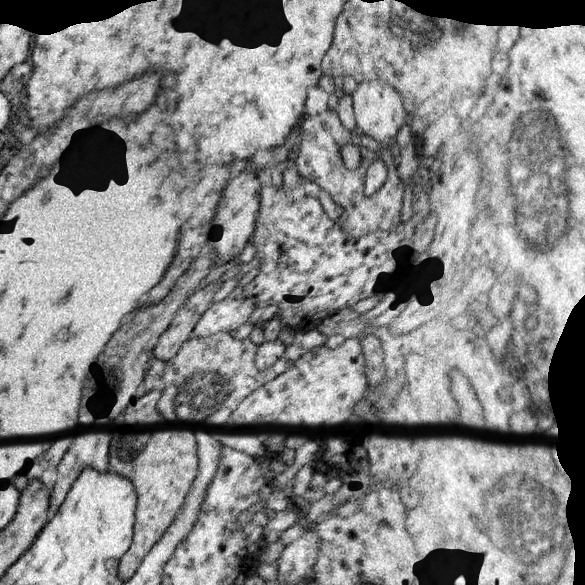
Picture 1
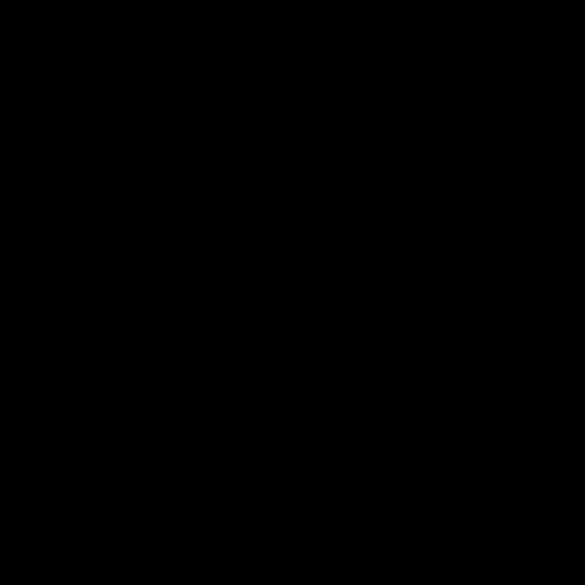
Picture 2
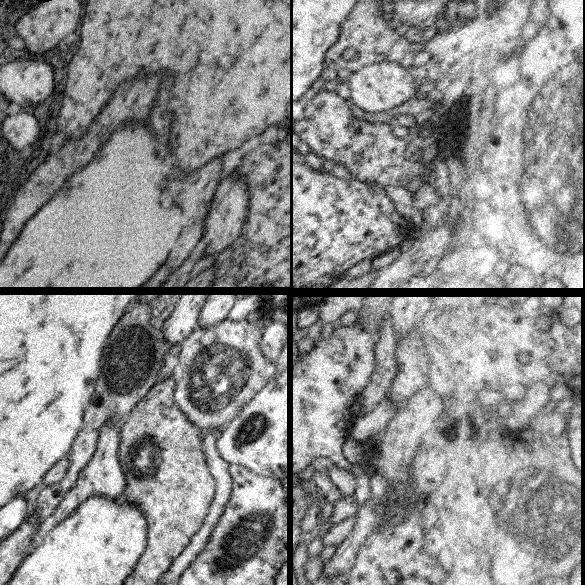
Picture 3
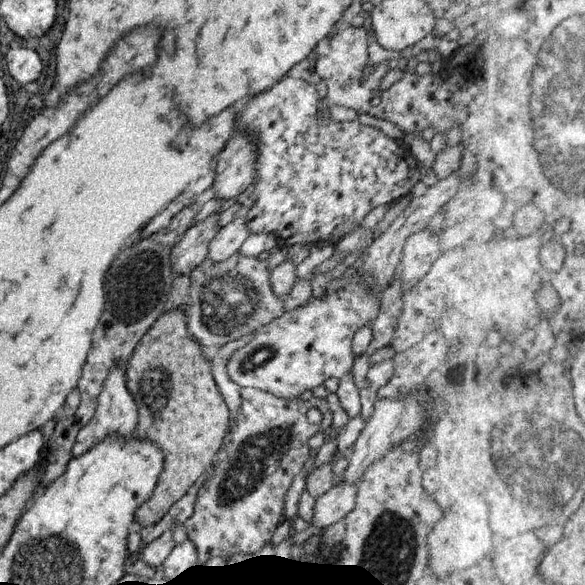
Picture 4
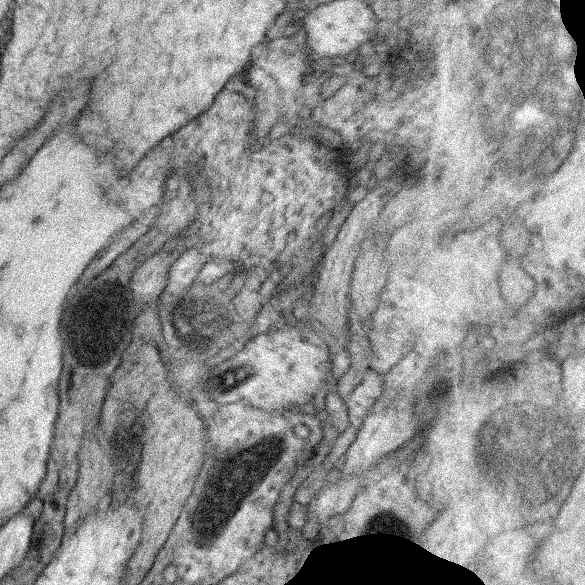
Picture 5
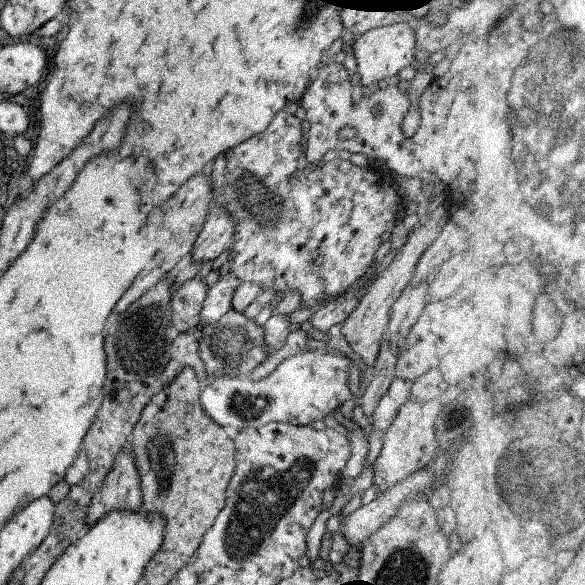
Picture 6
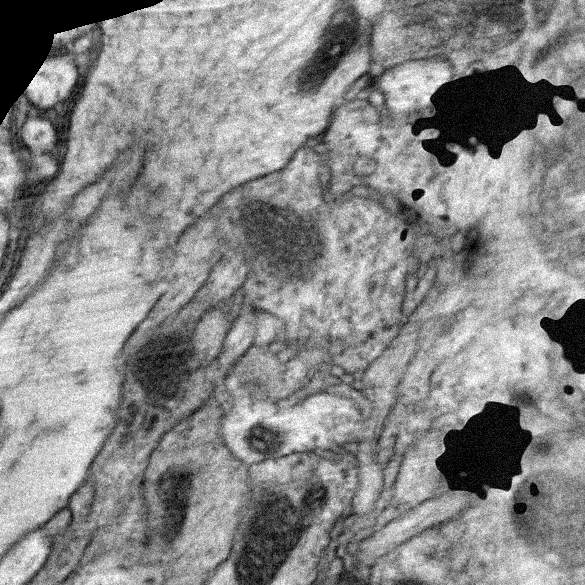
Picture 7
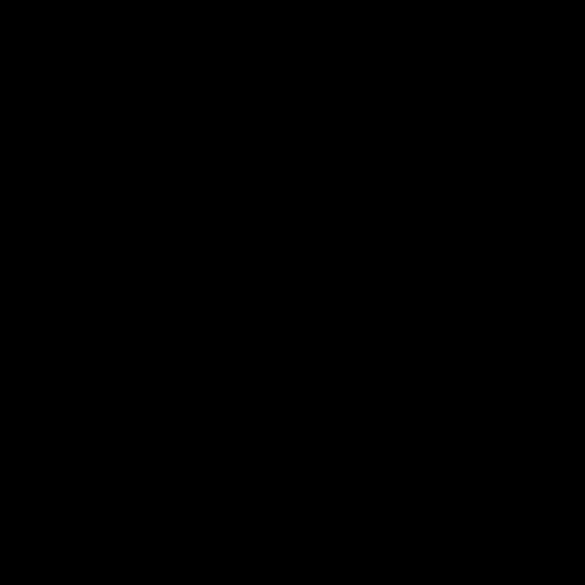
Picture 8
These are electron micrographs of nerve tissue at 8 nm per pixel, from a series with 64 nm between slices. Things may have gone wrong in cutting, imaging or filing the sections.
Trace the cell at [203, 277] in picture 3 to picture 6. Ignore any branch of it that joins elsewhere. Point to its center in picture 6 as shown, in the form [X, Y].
[189, 299]

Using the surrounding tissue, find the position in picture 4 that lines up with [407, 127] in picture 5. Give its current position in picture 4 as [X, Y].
[459, 129]

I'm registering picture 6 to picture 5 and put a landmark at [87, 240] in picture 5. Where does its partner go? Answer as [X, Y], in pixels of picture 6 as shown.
[132, 259]

